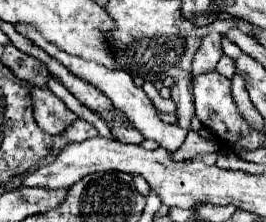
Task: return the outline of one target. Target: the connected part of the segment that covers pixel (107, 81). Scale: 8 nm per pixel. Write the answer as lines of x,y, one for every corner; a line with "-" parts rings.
16,24
16,28
18,28
20,34
26,34
26,38
30,38
30,40
36,42
42,50
46,50
52,58
58,58
58,62
62,62
64,66
68,66
68,70
72,70
78,78
84,78
86,82
90,82
92,86
96,86
98,90
102,90
102,92
112,100
112,104
114,104
118,110
122,110
122,112
128,116
128,120
130,120
146,138
156,140
162,148
166,148
166,150
170,150
170,152
176,152
176,150
182,146
182,142
184,142
184,138
186,138
186,130
180,128
180,126
164,124
164,122
158,118
156,108
152,106
152,102
148,100
148,96
144,94
144,90
138,88
138,86
132,82
132,76
130,76
128,72
124,72
124,70
106,70
104,66
98,66
96,62
86,62
86,60
82,60
82,58
78,58
78,56
70,56
70,54
58,50
54,44
46,42
34,28
30,28
30,26
26,26
26,24

